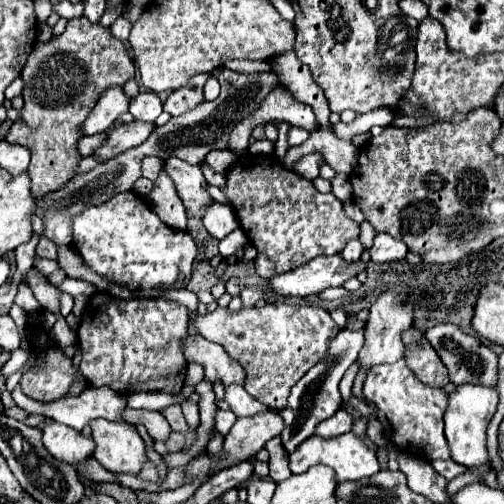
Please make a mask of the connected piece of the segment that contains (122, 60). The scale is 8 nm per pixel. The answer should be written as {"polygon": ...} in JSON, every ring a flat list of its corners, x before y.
{"polygon":[[84,16,68,20,66,30,58,38,34,46,34,52,22,70,24,108,20,112,20,124,11,126,6,134,6,141,28,146,32,152,28,174,32,178,34,198,60,190,72,180,76,166,82,160,76,150,82,136,82,122,96,106,102,90,124,86,134,78,134,72,136,66,126,54,124,44,112,38,108,28,88,22]]}

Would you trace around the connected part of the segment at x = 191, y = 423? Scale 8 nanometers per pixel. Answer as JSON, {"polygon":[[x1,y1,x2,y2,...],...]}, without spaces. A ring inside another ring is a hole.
{"polygon":[[184,400,180,406,182,406,184,418,186,418,186,422,188,422,188,428,190,428,190,430,196,430,198,424,200,424,200,420,198,420,198,404,194,404,192,400]]}

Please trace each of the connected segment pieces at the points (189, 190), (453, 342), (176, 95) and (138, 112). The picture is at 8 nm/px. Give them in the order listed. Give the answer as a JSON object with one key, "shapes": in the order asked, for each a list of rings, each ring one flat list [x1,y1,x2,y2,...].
{"shapes":[[[168,158,164,162,164,170,174,180,176,192,186,208,186,214,192,218,202,218,206,206,210,206,214,200,206,190,208,184,200,166,192,166,178,158]],[[438,324,430,330,426,330,426,338,440,356,440,360,446,364,450,372,450,380,454,384,482,384,482,386,496,386,498,382,498,354,484,346,476,336,470,336,462,332,454,324]],[[196,74,188,86,184,88,178,88,174,90,168,100,164,102,164,110,170,114,170,116,180,116,184,114,186,110,192,110,194,106,198,106,204,96,202,96,202,88,206,84,206,80,210,78,210,74]],[[140,92,130,102,130,114,134,116,134,120,154,122,162,114,162,102,160,102,158,94,154,94,154,92]]]}

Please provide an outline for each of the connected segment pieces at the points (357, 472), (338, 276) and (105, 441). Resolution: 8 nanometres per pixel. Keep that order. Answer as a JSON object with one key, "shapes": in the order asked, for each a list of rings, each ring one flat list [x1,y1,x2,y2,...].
{"shapes":[[[352,432,342,434,338,438,316,438,310,436,306,438,306,442,302,442,302,446,298,446,298,450,294,450,294,454,289,455,289,468,292,474,300,474,316,464,324,464,330,466,334,470,336,482,344,482,344,480,362,480,362,478,370,478,372,474,376,474,380,470,378,460,376,460,376,452,370,450,360,438,356,438]],[[326,256,314,258,306,266,298,270,290,270,286,274,276,274,268,280,266,288,284,298,306,298,318,294,332,286,342,286,348,278,356,276,364,268,362,262,348,264,342,256]],[[92,420,92,438,96,442,94,458,114,474,140,474,148,462,146,444,128,422]]]}

